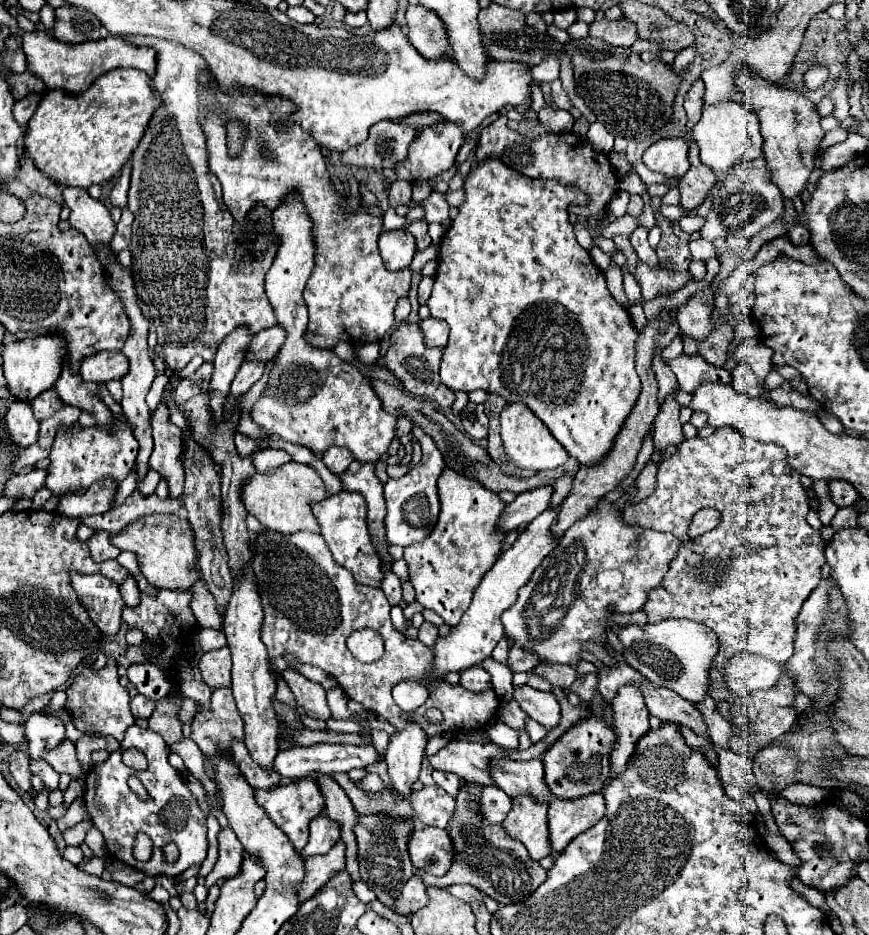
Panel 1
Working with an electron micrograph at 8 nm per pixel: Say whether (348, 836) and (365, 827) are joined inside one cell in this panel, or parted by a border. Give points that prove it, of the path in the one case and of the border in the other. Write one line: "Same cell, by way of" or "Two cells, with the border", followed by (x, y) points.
Two cells, with the border (358, 815), (357, 820), (355, 820), (355, 825), (353, 826), (353, 832), (355, 835), (355, 842), (358, 848), (357, 858), (360, 872), (360, 880)

